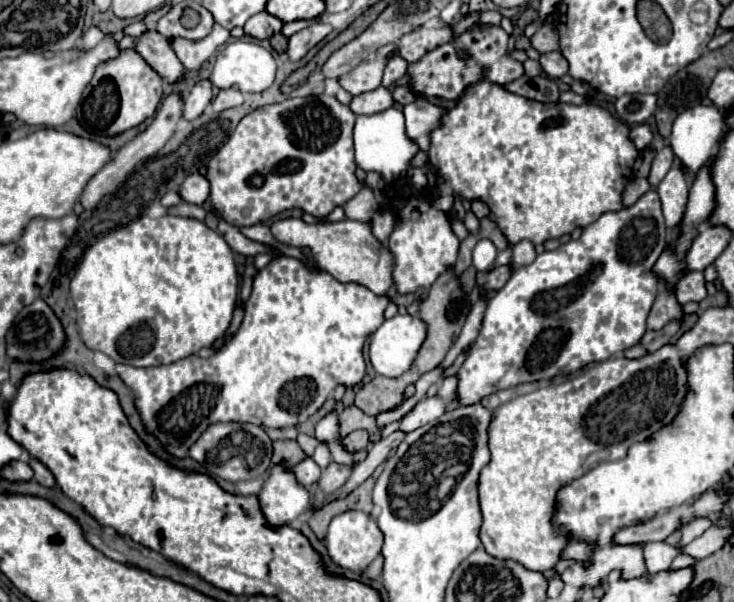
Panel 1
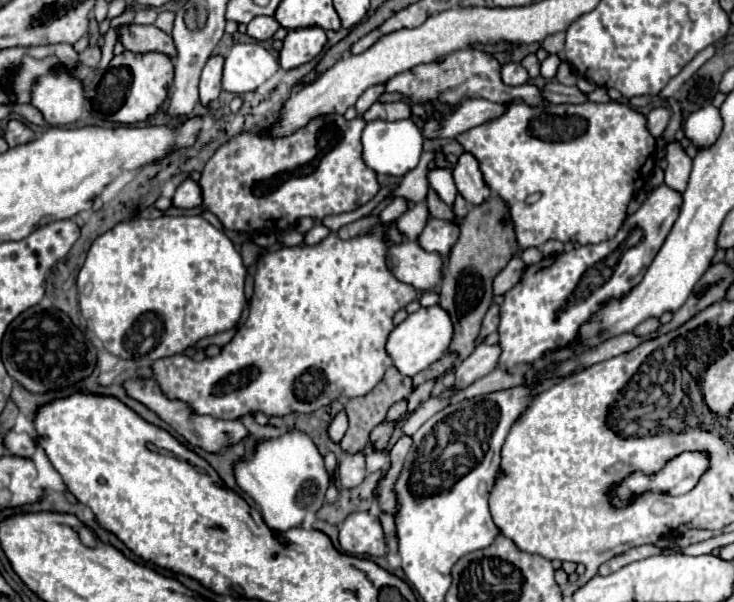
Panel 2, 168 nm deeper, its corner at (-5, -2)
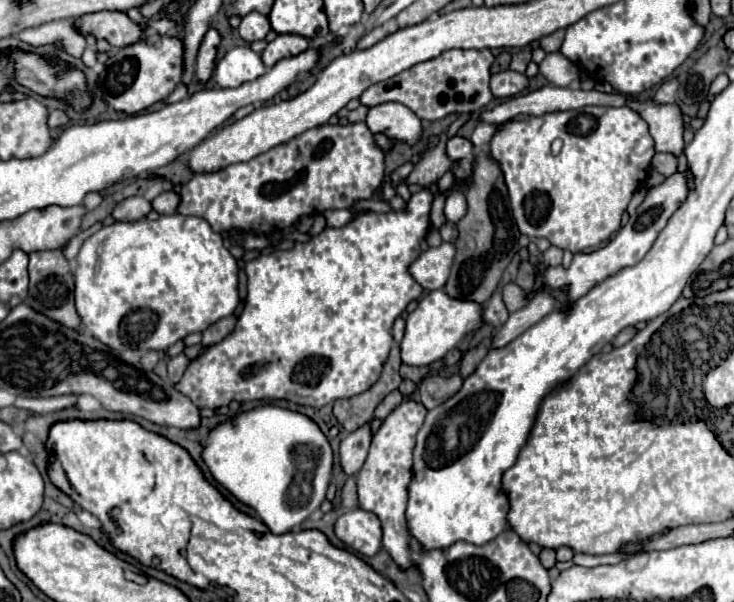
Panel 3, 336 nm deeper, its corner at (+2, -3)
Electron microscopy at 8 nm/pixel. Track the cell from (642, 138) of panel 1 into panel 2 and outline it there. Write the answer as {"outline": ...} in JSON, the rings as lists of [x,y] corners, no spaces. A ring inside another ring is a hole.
{"outline":[[[654,108],[650,114],[648,114],[648,132],[654,136],[654,138],[660,138],[664,128],[668,126],[668,120],[670,120],[670,112],[666,108]]]}

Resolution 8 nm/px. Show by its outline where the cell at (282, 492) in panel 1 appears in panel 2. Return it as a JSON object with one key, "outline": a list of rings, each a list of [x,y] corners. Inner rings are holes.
{"outline":[[[286,432],[278,440],[260,442],[254,458],[240,462],[234,468],[234,474],[238,486],[258,504],[264,522],[276,532],[296,528],[308,512],[318,512],[330,484],[320,452],[316,450],[312,438],[302,432]]]}

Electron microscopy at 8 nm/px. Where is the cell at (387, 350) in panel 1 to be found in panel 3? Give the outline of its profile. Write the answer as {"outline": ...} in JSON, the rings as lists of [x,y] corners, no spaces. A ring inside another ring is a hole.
{"outline":[[[443,289],[431,291],[419,299],[419,305],[407,317],[405,337],[401,341],[401,359],[407,365],[429,365],[445,357],[457,343],[483,327],[483,305],[467,299],[453,299]]]}

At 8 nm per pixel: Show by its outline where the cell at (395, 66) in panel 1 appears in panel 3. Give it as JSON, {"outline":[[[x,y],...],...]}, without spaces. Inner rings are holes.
{"outline":[[[451,49],[443,51],[435,59],[417,63],[415,67],[387,79],[381,83],[371,85],[359,101],[367,107],[375,107],[381,103],[397,101],[407,105],[419,119],[441,119],[447,113],[477,113],[485,105],[493,101],[489,91],[489,77],[491,77],[491,63],[493,53],[489,49]]]}

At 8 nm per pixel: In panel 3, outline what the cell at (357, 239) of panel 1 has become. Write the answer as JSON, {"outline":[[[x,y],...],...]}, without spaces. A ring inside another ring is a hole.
{"outline":[[[441,243],[439,247],[423,251],[417,257],[417,261],[409,267],[409,271],[423,289],[435,291],[447,283],[453,257],[455,257],[455,245]]]}

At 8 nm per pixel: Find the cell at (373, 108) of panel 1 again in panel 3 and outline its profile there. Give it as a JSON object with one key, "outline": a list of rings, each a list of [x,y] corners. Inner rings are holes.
{"outline":[[[381,103],[371,107],[365,123],[375,135],[383,133],[389,139],[395,139],[395,143],[415,145],[423,133],[419,117],[401,103]]]}

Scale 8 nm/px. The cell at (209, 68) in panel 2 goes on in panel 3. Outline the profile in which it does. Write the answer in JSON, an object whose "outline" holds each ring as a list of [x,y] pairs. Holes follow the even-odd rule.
{"outline":[[[211,27],[211,31],[207,31],[207,35],[203,37],[203,43],[199,45],[199,53],[197,53],[197,79],[199,81],[209,81],[211,77],[211,69],[215,65],[215,55],[217,55],[217,47],[221,43],[221,35],[215,27]]]}

